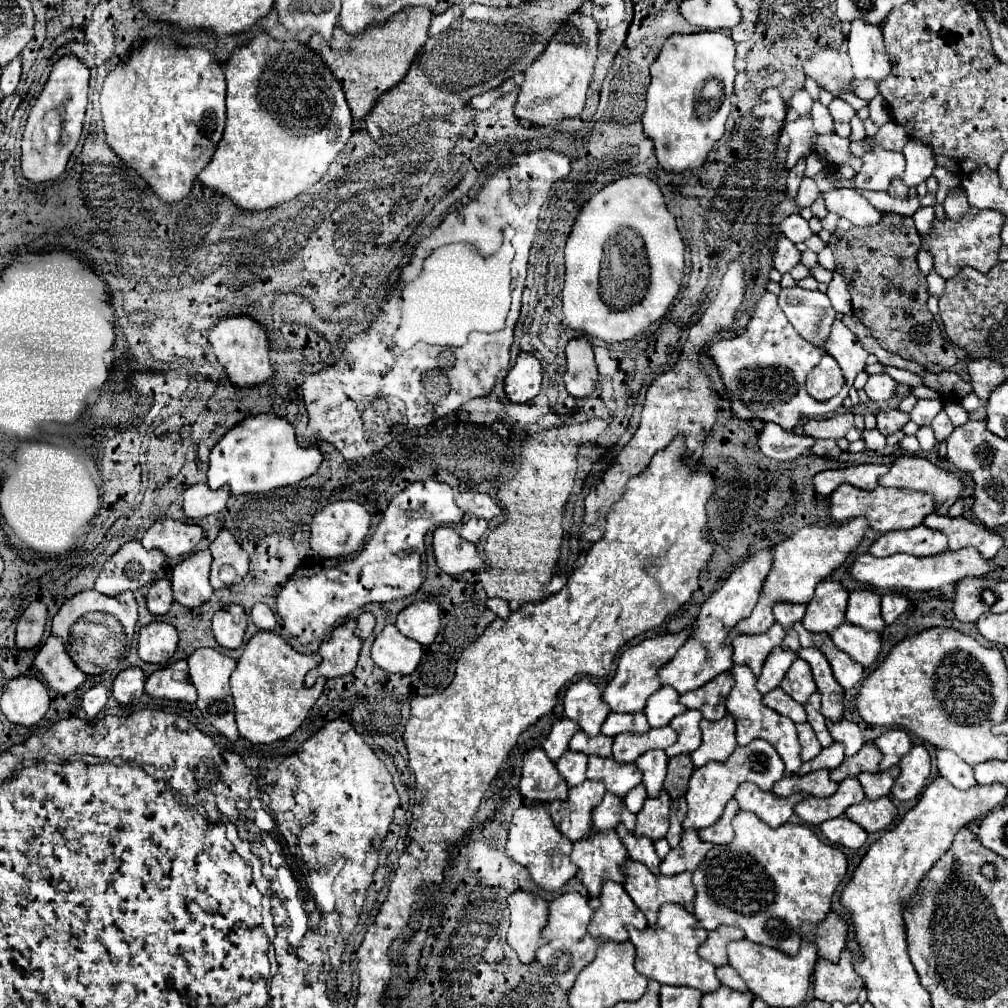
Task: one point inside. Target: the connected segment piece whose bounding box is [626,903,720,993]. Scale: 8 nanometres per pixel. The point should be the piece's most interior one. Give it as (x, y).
(666, 952)

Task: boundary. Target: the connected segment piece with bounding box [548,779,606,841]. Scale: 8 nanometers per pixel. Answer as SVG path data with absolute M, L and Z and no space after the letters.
M584 781L576 785L576 789L570 789L568 797L564 801L552 801L548 805L548 811L558 827L558 831L568 837L570 841L578 841L586 837L592 829L590 817L592 807L600 803L604 797L604 785L600 781Z

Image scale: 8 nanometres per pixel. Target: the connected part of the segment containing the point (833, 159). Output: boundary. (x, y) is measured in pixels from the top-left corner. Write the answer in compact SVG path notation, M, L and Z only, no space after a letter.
M834 133L830 135L820 135L818 141L816 141L816 151L832 165L852 165L854 171L858 173L860 171L860 165L862 161L858 157L852 157L848 153L848 145L850 141L848 139L842 139Z

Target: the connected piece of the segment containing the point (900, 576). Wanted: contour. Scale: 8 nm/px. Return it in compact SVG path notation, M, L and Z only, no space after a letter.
M964 547L958 551L944 551L940 555L932 557L912 557L912 555L890 555L884 559L876 559L872 555L860 555L852 569L850 575L870 587L884 589L884 591L928 591L928 589L938 589L948 583L956 583L964 577L984 577L996 569L996 563L992 559L980 557L978 549Z

